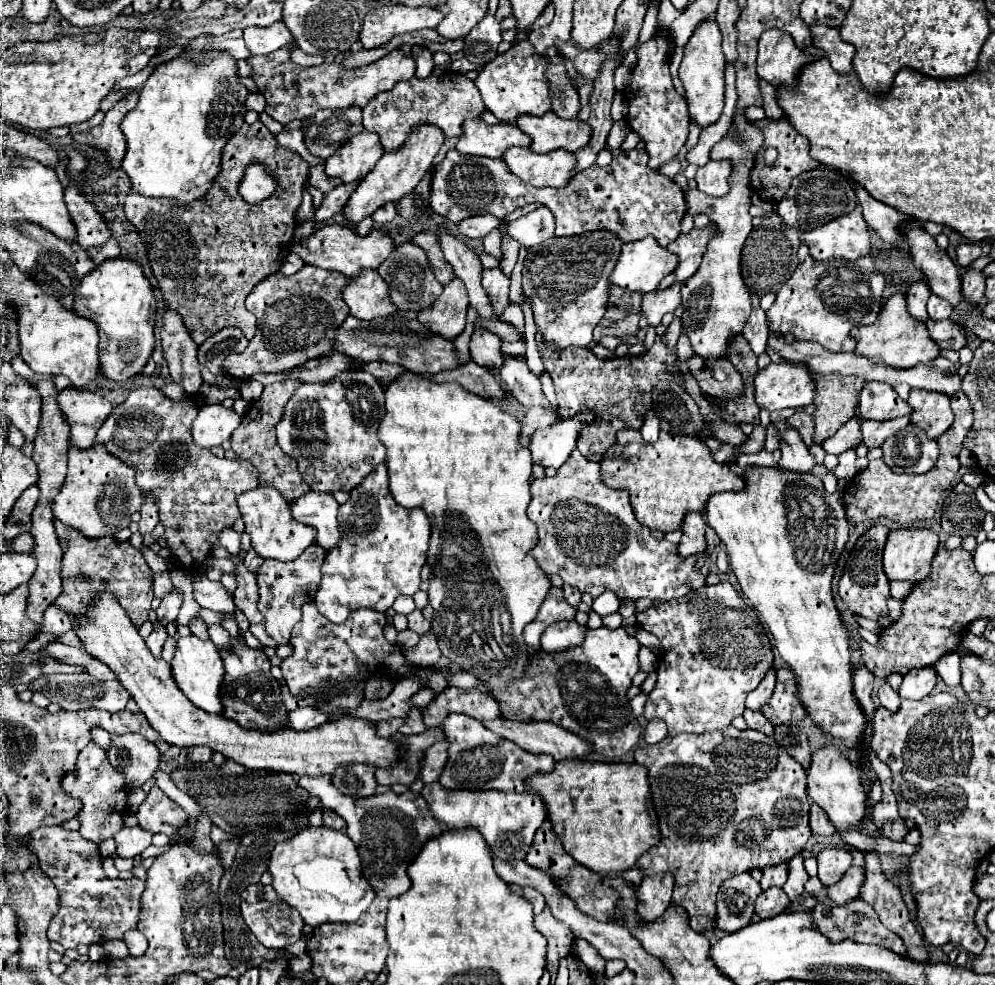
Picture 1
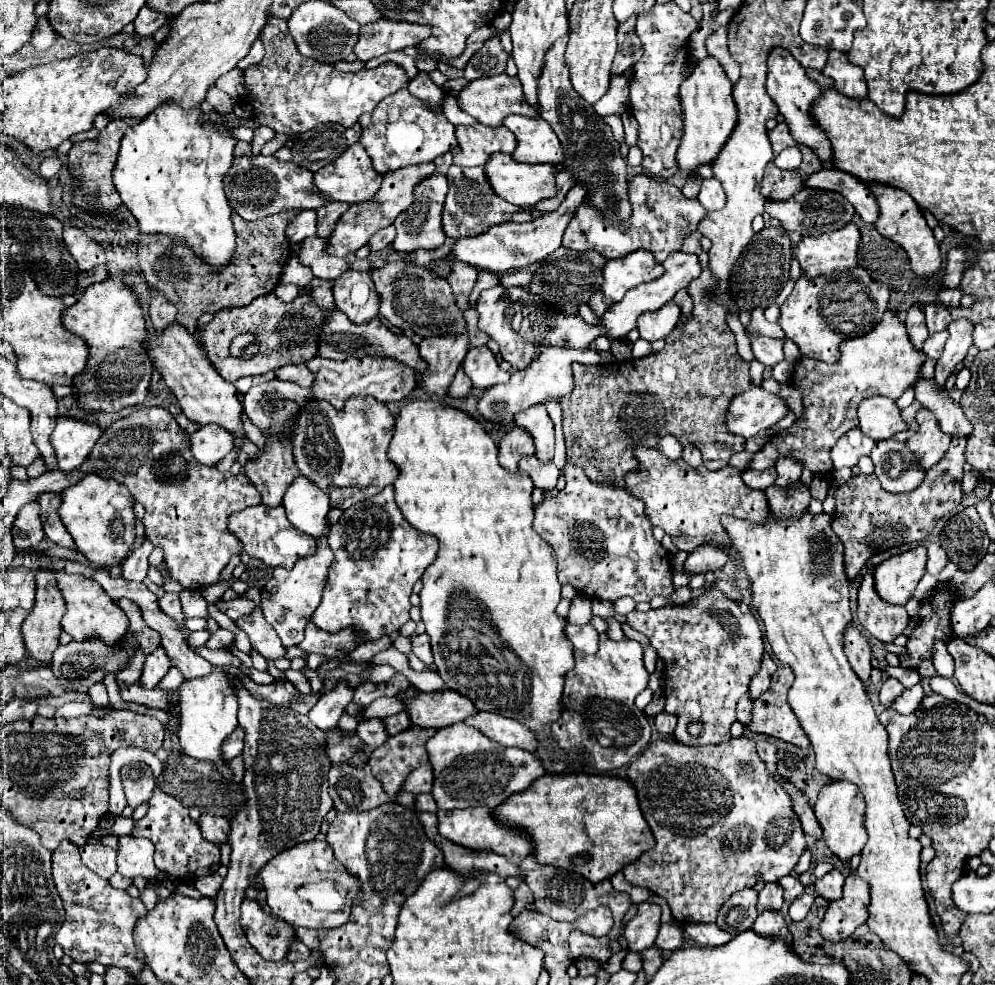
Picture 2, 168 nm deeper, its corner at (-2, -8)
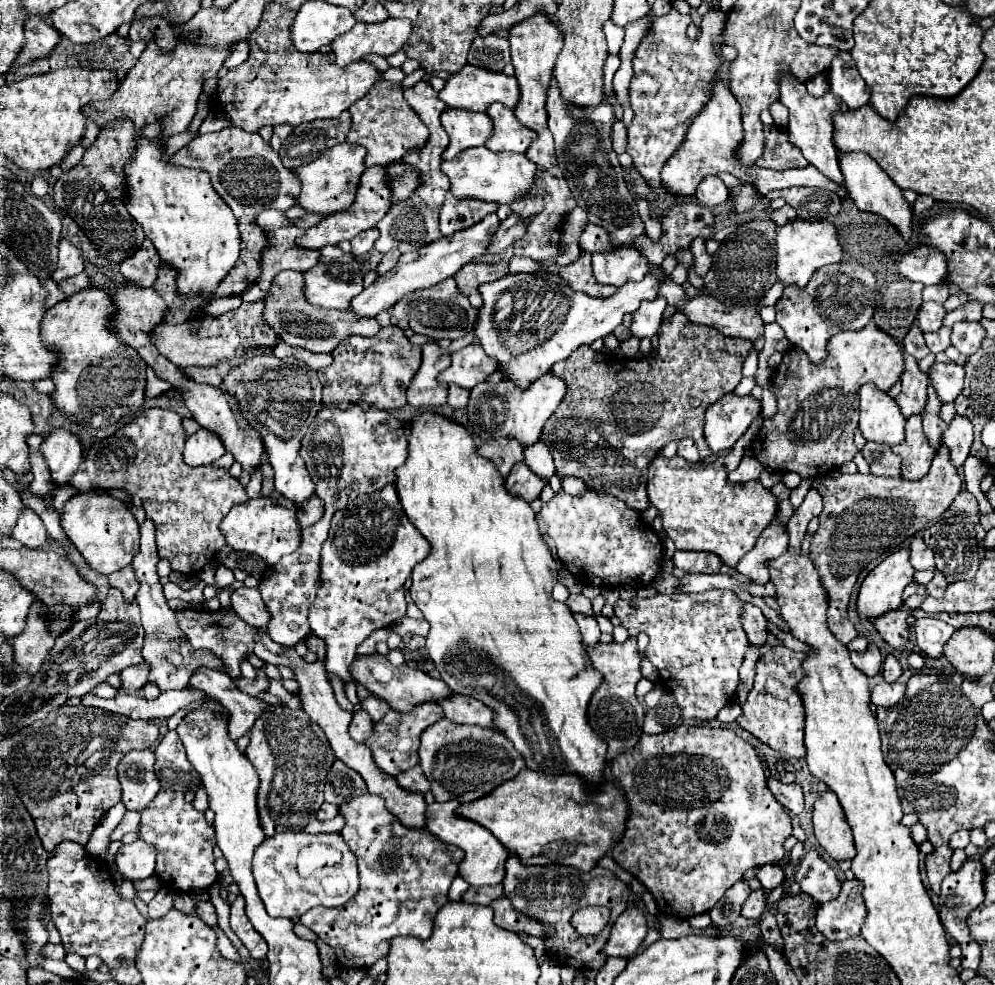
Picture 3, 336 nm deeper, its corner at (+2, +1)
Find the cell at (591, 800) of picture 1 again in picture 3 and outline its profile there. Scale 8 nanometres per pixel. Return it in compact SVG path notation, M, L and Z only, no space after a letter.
M523 769L517 777L505 781L505 785L499 785L487 797L471 801L469 805L459 805L457 813L459 817L475 821L481 827L489 829L509 849L509 853L519 857L523 865L561 863L587 871L595 867L597 859L603 857L625 831L629 807L625 805L621 791L611 783L601 785L601 789L593 793L577 775L545 775L531 769Z

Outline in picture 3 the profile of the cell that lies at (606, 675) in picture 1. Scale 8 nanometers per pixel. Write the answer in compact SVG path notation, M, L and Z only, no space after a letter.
M629 637L625 643L613 641L607 645L597 643L593 647L587 647L587 653L593 661L593 667L603 673L603 683L593 693L593 699L589 703L589 725L609 745L607 759L615 759L621 751L631 749L643 733L643 707L635 697L635 685L641 679L637 639Z

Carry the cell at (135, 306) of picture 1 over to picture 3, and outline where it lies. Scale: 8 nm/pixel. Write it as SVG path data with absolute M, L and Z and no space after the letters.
M85 289L65 301L59 301L51 309L45 311L41 321L41 343L47 349L55 349L57 363L53 365L51 381L55 383L55 391L51 395L55 407L65 413L73 423L91 425L95 429L107 427L123 419L125 415L137 413L143 407L145 399L145 361L139 353L119 341L109 329L109 317L113 315L111 295L105 289Z

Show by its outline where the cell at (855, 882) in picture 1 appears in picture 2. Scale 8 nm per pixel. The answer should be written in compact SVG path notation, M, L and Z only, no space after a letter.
M857 874L849 876L845 880L843 896L839 900L833 900L827 908L827 914L819 928L821 934L833 942L849 938L849 934L853 934L853 930L867 920L869 898L869 884Z

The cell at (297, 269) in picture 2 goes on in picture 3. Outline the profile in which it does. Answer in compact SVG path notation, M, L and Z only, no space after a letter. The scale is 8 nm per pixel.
M281 271L273 279L273 283L265 295L263 321L277 333L277 337L283 343L303 347L313 353L329 353L349 335L371 337L373 333L377 333L381 329L381 325L375 319L357 321L357 317L353 317L353 313L349 313L349 311L331 311L331 309L321 309L321 307L309 305L305 301L305 295L301 293L301 281L303 281L303 277L299 271Z

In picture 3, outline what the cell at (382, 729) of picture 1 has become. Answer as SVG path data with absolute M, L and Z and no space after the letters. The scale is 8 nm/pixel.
M357 709L357 711L353 713L353 721L351 721L351 725L349 725L351 737L353 737L355 741L363 743L363 741L369 737L371 731L373 731L373 721L367 717L367 713L365 713L363 709Z

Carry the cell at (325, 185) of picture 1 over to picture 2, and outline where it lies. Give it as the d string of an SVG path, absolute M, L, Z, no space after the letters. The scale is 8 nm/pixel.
M275 156L233 158L233 166L225 176L225 194L231 208L245 220L259 220L283 210L317 210L325 206L325 194L313 186L313 174L293 162L279 162Z

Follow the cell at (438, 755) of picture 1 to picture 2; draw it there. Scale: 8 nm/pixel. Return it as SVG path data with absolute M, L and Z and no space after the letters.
M429 762L413 770L413 774L409 774L409 778L405 780L405 792L411 794L431 792L431 786L433 786L433 766Z

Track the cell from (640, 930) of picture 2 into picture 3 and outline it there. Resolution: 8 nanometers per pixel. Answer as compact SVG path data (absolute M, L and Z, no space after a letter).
M629 905L619 919L613 923L609 941L605 943L605 953L611 957L633 957L647 935L645 915L637 905Z

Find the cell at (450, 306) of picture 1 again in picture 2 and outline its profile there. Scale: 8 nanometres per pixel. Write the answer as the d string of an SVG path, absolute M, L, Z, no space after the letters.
M467 332L459 336L423 338L419 344L419 352L421 358L429 364L429 370L421 378L421 388L431 394L445 394L469 348L471 344Z

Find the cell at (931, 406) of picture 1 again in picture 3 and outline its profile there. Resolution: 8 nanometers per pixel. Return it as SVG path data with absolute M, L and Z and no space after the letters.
M909 417L905 425L905 441L893 451L901 457L901 477L917 481L929 473L935 449L927 443L927 437L921 429L921 417Z

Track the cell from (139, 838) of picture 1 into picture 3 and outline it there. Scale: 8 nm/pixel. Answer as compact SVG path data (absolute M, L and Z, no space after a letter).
M141 839L131 845L121 845L115 865L119 873L129 881L147 879L149 875L153 875L155 869L155 849Z

